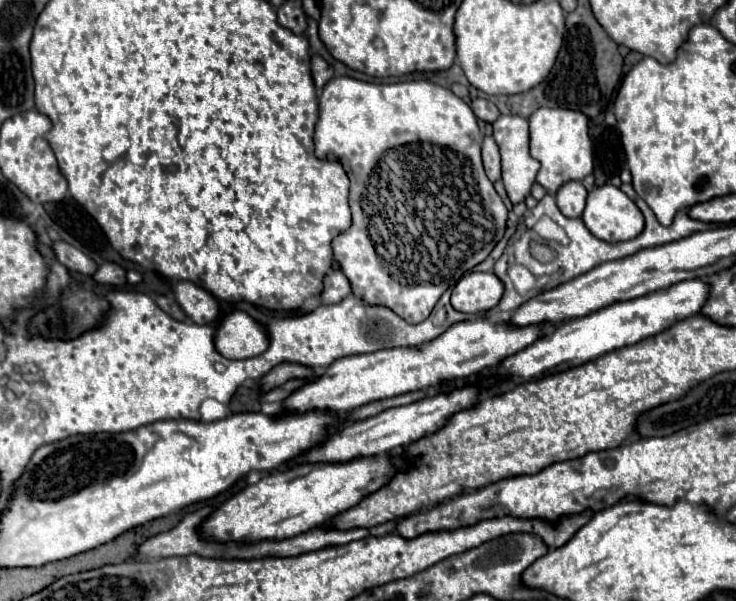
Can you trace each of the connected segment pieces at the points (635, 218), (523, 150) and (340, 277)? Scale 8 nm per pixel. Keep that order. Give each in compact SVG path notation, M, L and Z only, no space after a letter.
M603 185L603 187L595 187L593 191L589 191L587 195L587 205L585 205L585 211L581 215L585 227L597 237L597 239L603 239L603 241L609 241L609 243L619 243L619 241L629 241L633 237L637 237L641 231L643 231L643 215L641 211L637 209L637 205L617 187L613 185Z
M501 115L493 123L493 139L499 145L501 151L501 167L503 167L503 183L507 197L513 205L525 201L525 197L531 193L531 187L535 183L535 175L539 171L539 161L535 161L529 155L529 123L527 119L519 115Z
M333 269L325 277L325 291L319 295L321 303L339 303L351 293L351 283L341 269Z

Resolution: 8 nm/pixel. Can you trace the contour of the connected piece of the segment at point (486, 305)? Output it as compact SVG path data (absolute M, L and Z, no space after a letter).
M469 273L457 281L451 305L461 313L481 313L493 309L503 295L503 283L493 273Z

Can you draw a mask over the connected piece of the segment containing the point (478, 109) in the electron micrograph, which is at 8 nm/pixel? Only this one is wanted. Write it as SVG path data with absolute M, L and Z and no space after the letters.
M475 99L473 103L471 103L471 109L473 109L473 113L479 117L479 119L483 119L483 121L487 121L487 123L493 123L501 113L499 113L499 109L491 103L491 101L487 101L487 99Z

